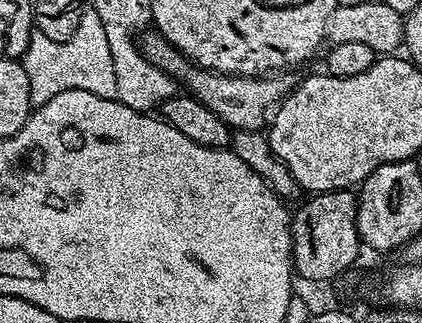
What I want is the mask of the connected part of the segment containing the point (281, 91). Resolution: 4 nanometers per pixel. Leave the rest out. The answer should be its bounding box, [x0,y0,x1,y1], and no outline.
[139,31,291,130]

